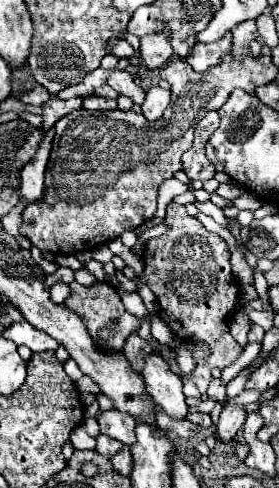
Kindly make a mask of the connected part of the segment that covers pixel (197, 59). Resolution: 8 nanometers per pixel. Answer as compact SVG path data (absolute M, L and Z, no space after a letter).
M225 33L219 41L213 41L213 43L197 43L193 47L193 51L189 53L187 57L187 63L195 69L195 71L207 71L211 65L219 65L223 55L229 53L231 49L231 33Z

